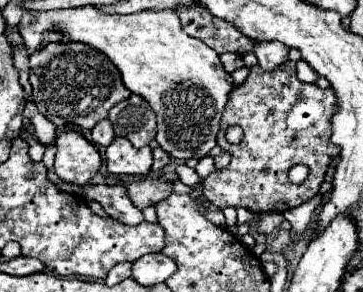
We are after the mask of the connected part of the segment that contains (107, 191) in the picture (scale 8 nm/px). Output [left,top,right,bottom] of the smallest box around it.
[60,183,144,225]

